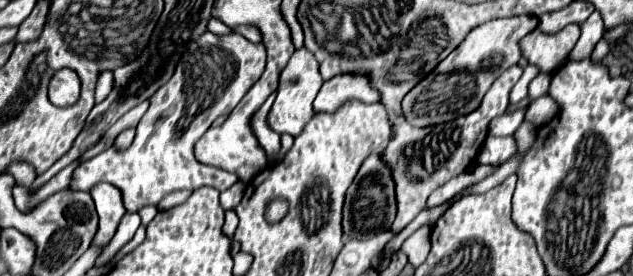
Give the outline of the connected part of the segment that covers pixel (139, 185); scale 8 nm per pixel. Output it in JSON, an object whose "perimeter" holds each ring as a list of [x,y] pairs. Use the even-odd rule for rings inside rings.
{"perimeter":[[[235,30],[225,36],[215,36],[211,32],[201,34],[183,52],[171,80],[151,96],[149,110],[137,124],[133,144],[125,150],[111,146],[95,158],[81,162],[69,188],[89,192],[91,186],[109,182],[121,190],[127,212],[139,212],[143,206],[159,204],[163,196],[175,190],[193,192],[203,186],[211,186],[219,192],[227,190],[239,182],[239,178],[227,170],[197,162],[193,148],[215,118],[229,114],[241,102],[263,74],[265,60],[265,46],[249,42]],[[219,54],[223,54],[223,58],[217,58]]]}

